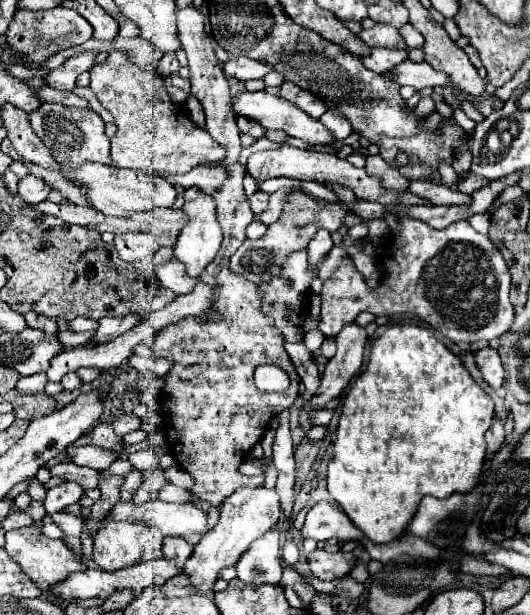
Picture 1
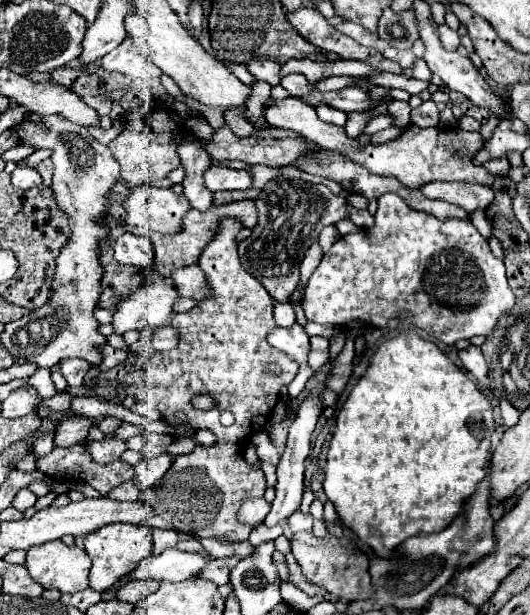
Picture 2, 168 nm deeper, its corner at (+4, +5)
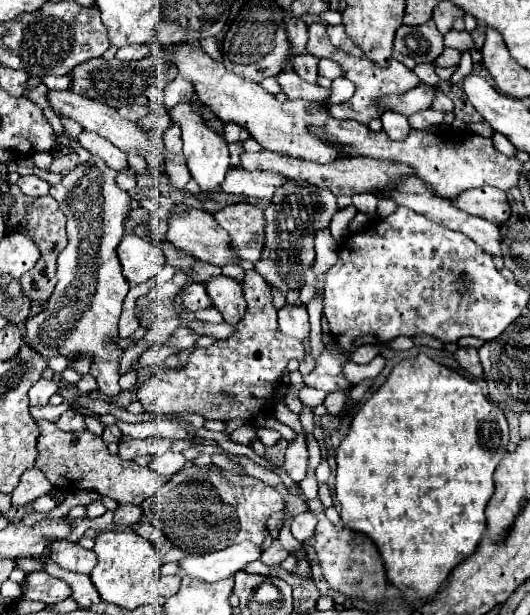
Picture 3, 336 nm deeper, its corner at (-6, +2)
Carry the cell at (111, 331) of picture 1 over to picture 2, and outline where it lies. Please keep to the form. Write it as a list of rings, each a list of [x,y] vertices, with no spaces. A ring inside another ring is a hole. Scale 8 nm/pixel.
[[[170,279],[164,283],[144,283],[134,295],[120,301],[114,311],[112,327],[114,333],[124,335],[130,329],[156,329],[170,321],[172,305],[178,293]]]

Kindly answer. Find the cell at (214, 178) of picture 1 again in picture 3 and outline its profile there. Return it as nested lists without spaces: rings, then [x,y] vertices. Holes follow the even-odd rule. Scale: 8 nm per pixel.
[[[232,168],[226,174],[222,190],[228,194],[244,194],[270,200],[274,196],[274,190],[284,182],[288,182],[288,178],[276,172],[248,172],[242,168]]]

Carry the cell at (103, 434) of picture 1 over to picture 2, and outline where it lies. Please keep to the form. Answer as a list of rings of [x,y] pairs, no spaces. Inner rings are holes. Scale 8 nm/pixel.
[[[68,415],[64,417],[58,427],[56,427],[56,437],[54,437],[54,445],[56,447],[72,447],[76,443],[86,443],[90,429],[96,423],[88,417],[80,417],[80,415]]]

